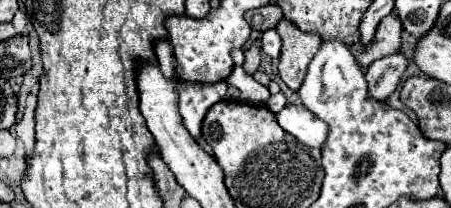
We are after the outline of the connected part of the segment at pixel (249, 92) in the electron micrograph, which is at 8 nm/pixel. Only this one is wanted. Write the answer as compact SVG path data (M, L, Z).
M235 67L231 77L227 77L227 83L235 85L241 91L241 101L247 101L249 105L265 105L269 99L269 89L247 75L243 67Z

